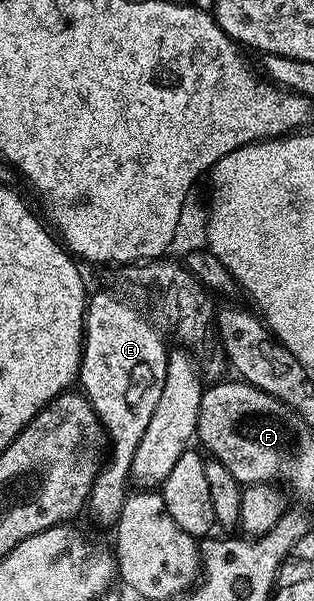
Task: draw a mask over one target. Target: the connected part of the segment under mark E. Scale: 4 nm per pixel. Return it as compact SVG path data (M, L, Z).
M104 291L89 296L85 311L85 325L83 327L83 344L82 344L82 357L81 357L81 369L79 371L79 384L83 385L84 394L94 407L94 411L98 415L98 420L103 426L103 430L107 435L107 438L112 441L112 453L107 456L105 463L99 468L98 475L93 481L93 487L90 490L90 495L87 499L86 514L88 513L89 519L98 527L104 529L110 527L115 528L119 521L120 513L123 512L124 501L128 494L128 488L126 485L130 483L130 469L132 465L132 457L135 456L136 446L139 444L140 438L143 437L145 429L148 427L148 423L152 419L152 412L156 409L156 404L160 399L160 391L163 389L164 377L167 375L167 357L169 355L168 346L166 347L161 335L158 333L159 328L137 307L127 300L122 301L120 298L106 293Z

